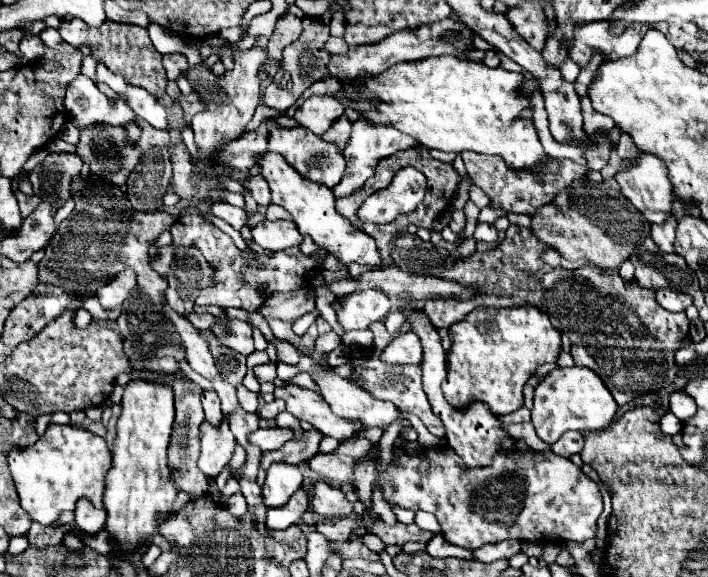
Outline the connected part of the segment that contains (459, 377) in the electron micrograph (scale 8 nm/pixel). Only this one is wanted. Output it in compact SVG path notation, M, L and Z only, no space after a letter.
M479 307L449 329L451 351L447 353L447 377L443 393L455 409L475 401L487 403L495 415L523 407L523 385L543 363L557 361L561 337L547 315L537 307Z

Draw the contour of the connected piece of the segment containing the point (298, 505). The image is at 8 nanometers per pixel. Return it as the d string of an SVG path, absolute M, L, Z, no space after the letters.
M299 489L283 507L269 509L267 513L267 527L269 529L287 529L291 525L301 523L301 515L307 511L309 499L303 489Z

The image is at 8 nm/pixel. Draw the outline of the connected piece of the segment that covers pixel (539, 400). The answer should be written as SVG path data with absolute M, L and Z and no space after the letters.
M557 367L553 369L535 389L535 405L531 409L531 423L535 425L537 435L545 443L555 443L565 431L599 431L605 429L617 411L613 395L607 391L605 383L587 367Z

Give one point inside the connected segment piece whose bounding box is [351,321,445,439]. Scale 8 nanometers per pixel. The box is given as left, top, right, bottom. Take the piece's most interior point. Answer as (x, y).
(401, 384)

